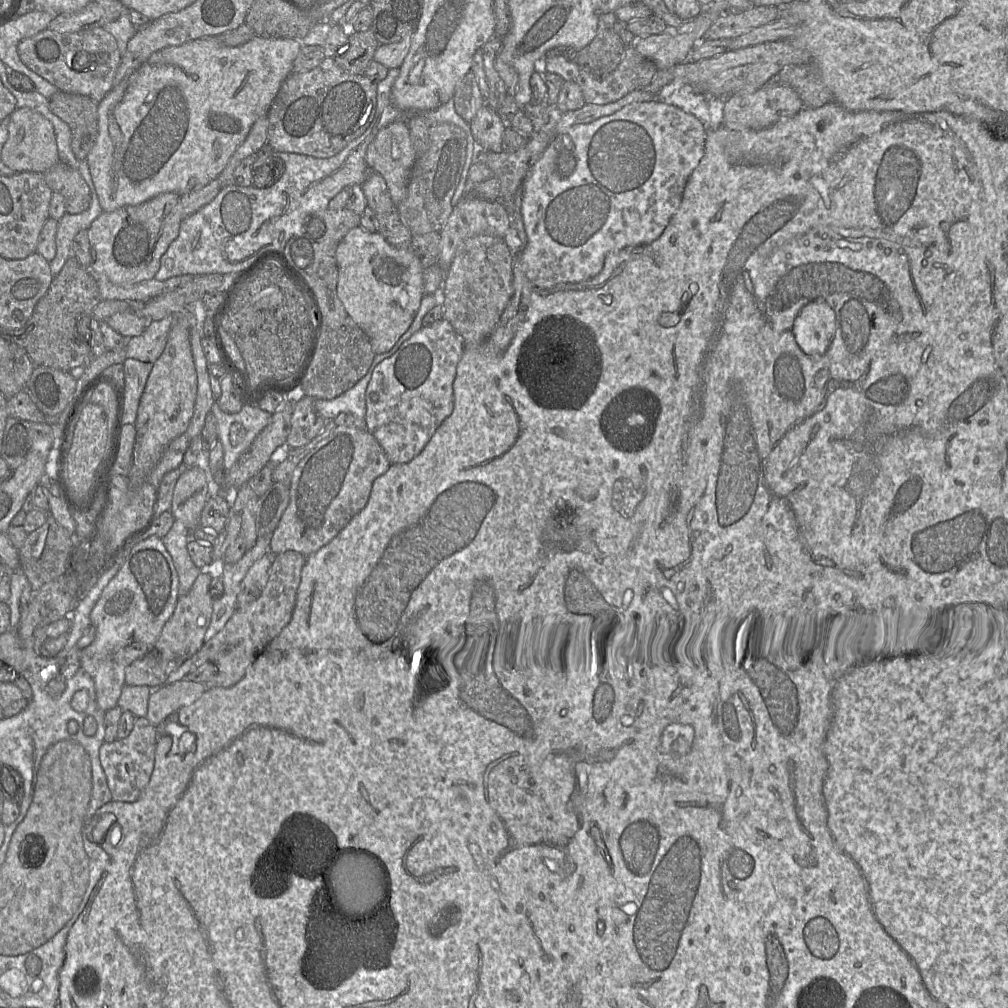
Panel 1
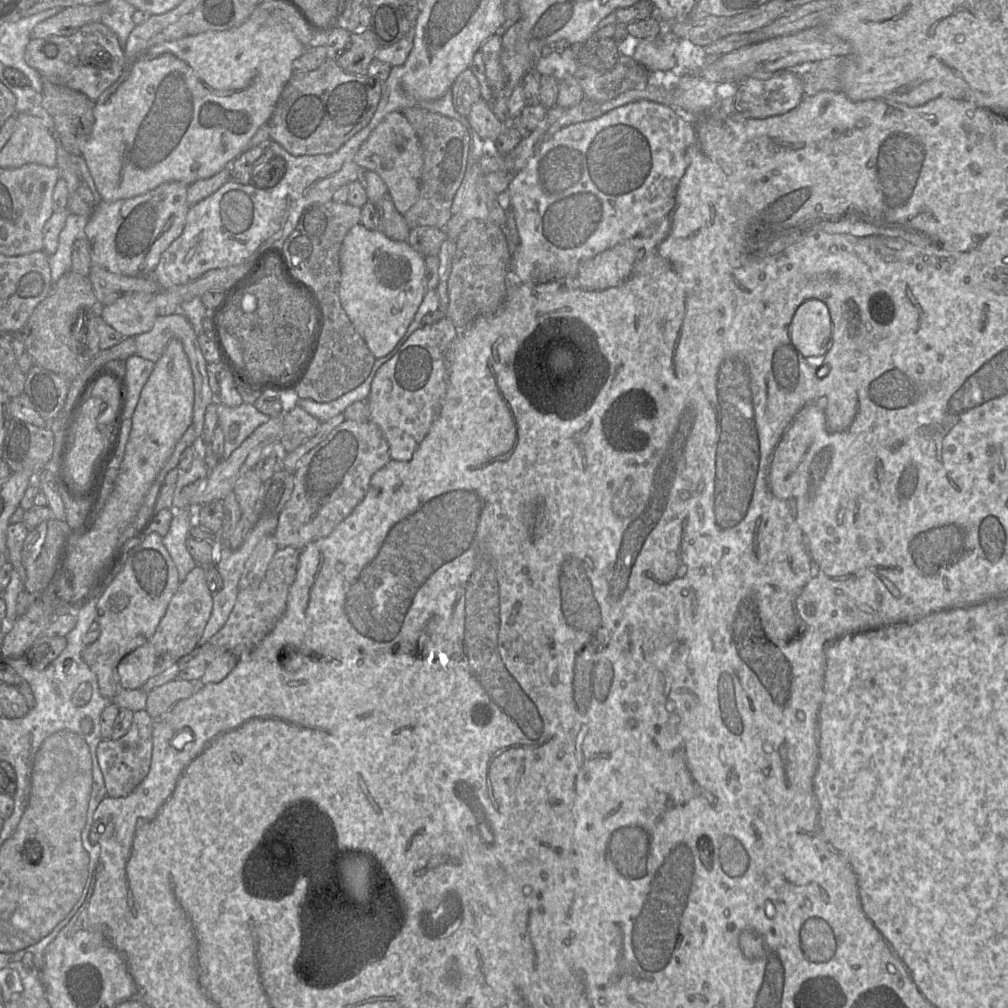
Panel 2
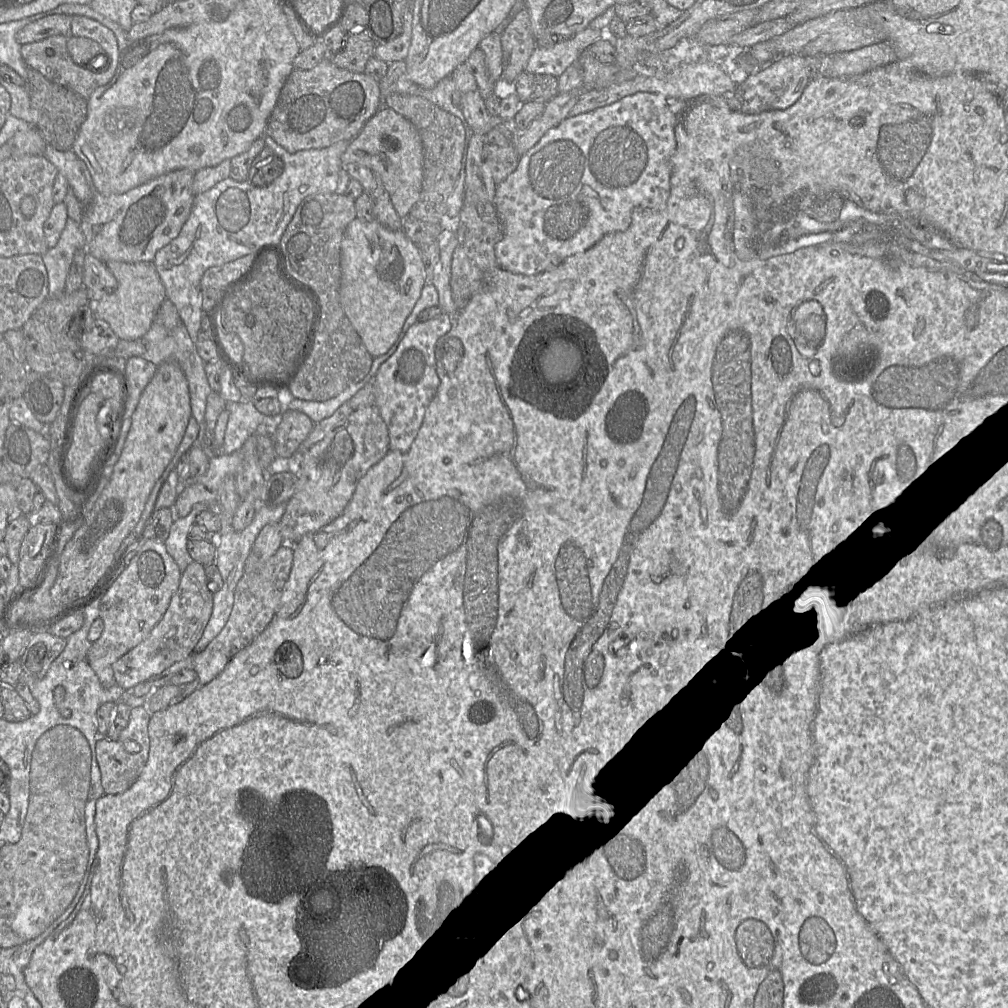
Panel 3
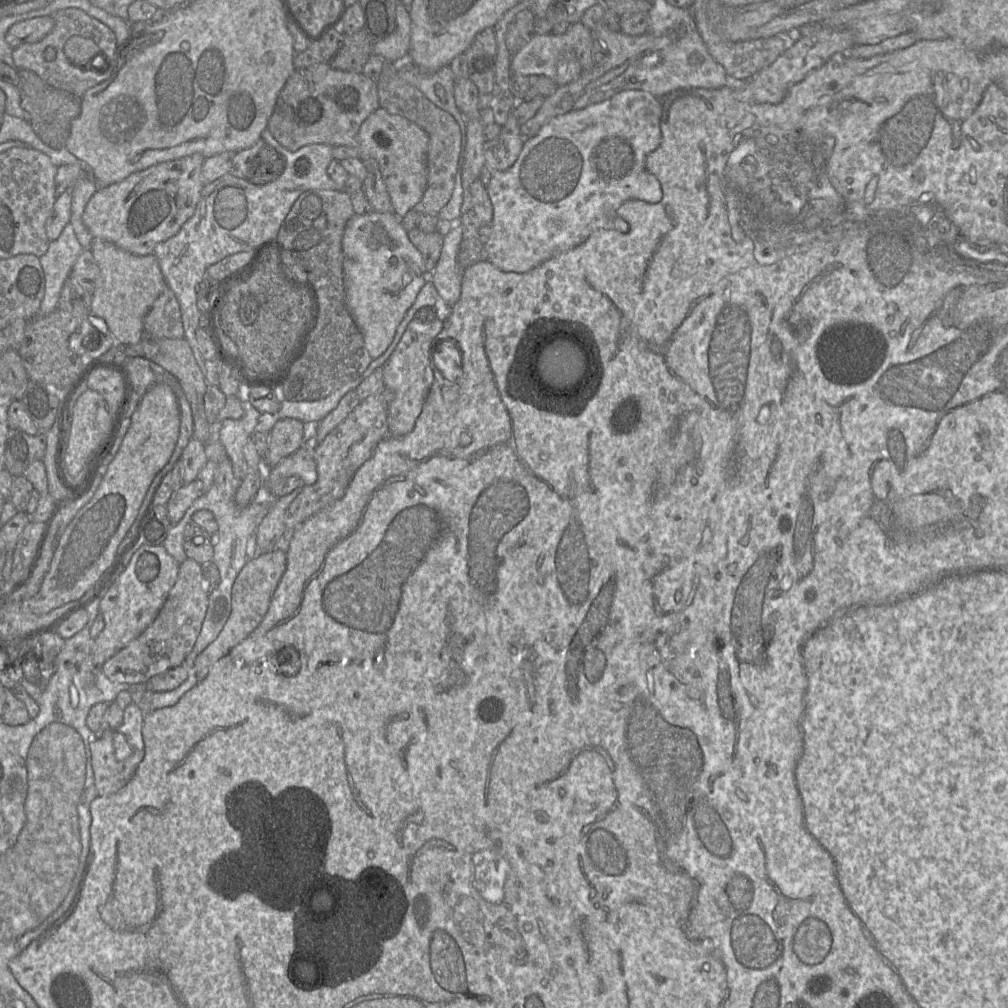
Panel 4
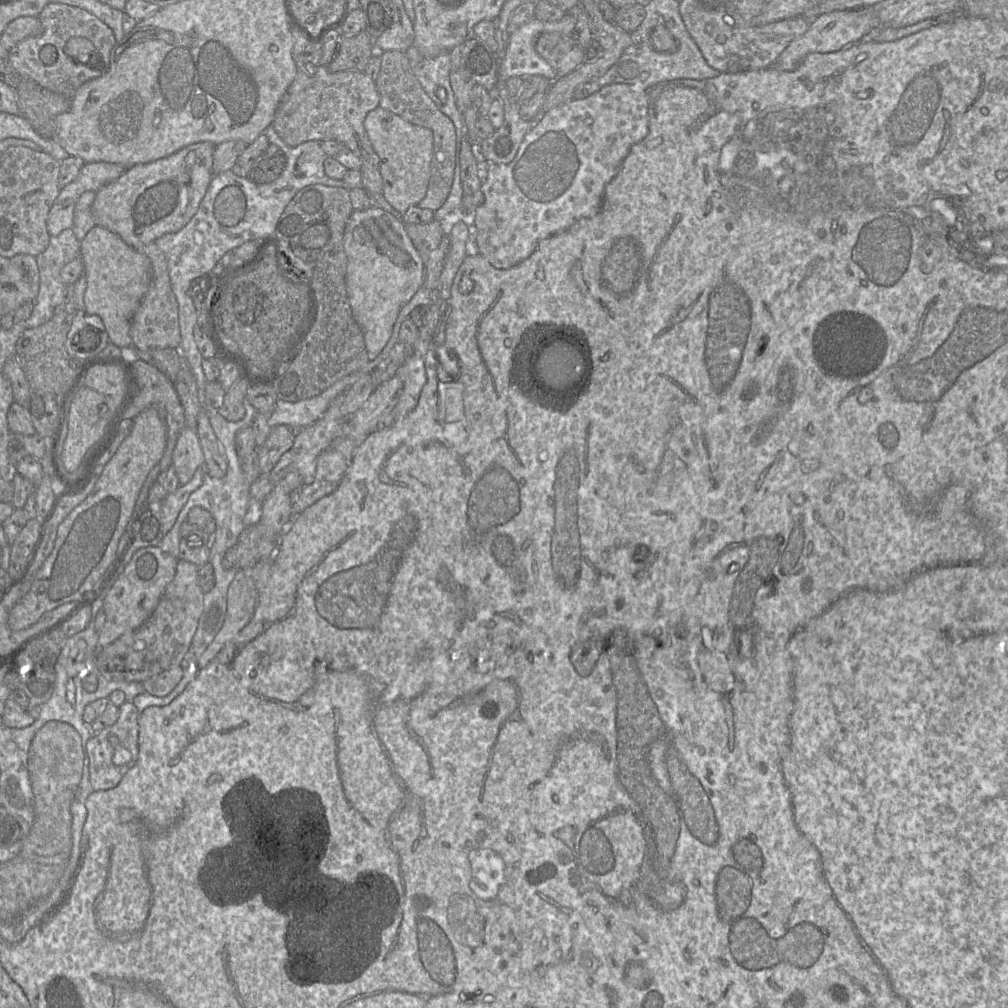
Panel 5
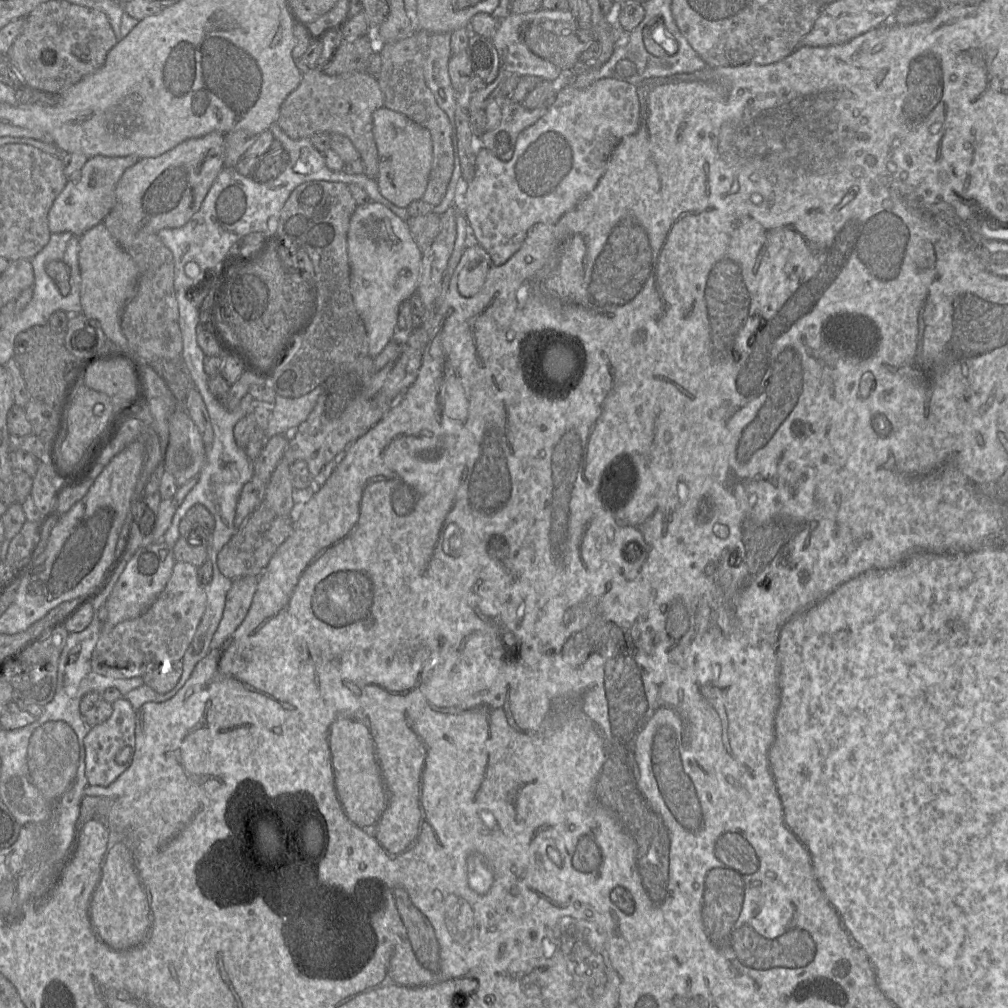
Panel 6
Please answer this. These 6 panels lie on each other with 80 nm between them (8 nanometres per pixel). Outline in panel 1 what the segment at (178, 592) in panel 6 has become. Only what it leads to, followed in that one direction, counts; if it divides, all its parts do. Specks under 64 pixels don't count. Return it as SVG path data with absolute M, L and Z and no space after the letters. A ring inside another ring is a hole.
M202 570L190 591L186 595L179 595L175 610L163 626L153 650L126 667L125 685L145 685L156 689L166 684L168 676L201 649L213 612L213 597L209 586L214 571Z

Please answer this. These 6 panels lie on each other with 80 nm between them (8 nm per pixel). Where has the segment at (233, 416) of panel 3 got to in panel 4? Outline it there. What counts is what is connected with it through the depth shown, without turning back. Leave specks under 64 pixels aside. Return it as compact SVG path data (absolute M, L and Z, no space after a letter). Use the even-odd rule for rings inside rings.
M250 401L241 402L244 415L240 419L225 419L220 428L220 441L232 462L235 478L240 482L243 475L243 447L251 439L255 427L264 421L261 414Z

